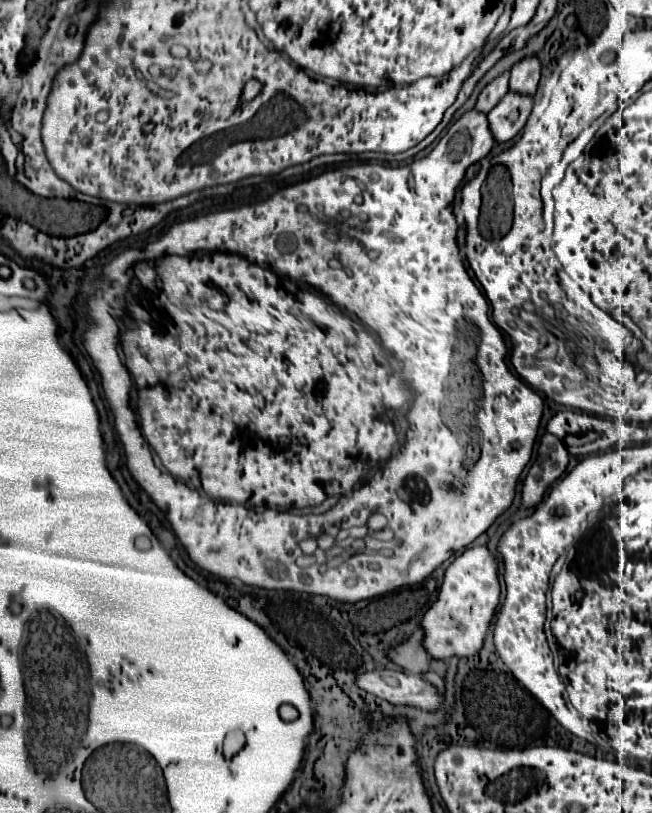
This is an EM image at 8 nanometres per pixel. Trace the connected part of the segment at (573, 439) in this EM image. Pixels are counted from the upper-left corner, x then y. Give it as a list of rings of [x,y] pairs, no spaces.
[[[573,410],[555,414],[549,420],[547,430],[561,438],[567,444],[569,452],[575,456],[603,452],[619,440],[613,420]]]

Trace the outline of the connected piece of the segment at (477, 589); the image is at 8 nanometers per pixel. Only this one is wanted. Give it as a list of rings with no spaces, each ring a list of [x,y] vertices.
[[[487,546],[467,548],[445,572],[439,598],[429,606],[421,620],[425,632],[423,648],[433,660],[449,660],[451,656],[475,656],[485,642],[487,628],[499,606],[499,578],[497,558]]]

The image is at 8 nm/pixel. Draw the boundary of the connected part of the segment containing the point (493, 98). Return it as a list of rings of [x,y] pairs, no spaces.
[[[509,72],[501,74],[499,78],[495,78],[493,82],[489,82],[489,84],[481,90],[481,94],[479,94],[479,98],[477,98],[477,104],[475,104],[475,110],[489,114],[491,108],[495,108],[495,106],[499,104],[499,100],[501,100],[507,92],[509,92]]]

